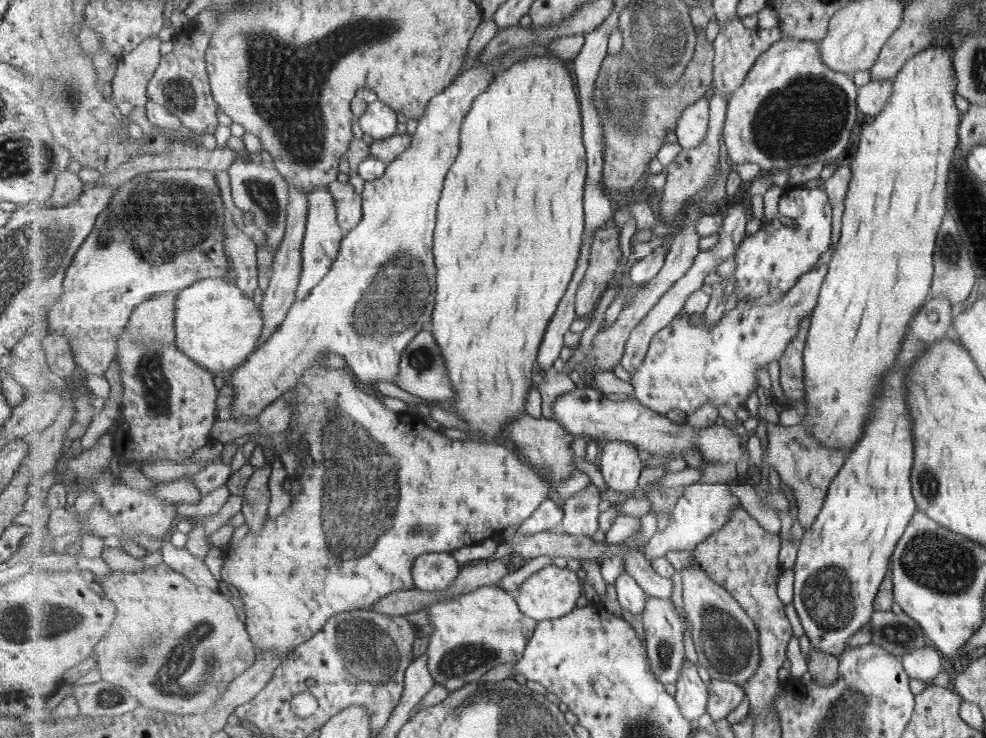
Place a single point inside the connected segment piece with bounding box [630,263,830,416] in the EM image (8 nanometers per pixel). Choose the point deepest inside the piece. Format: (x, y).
(688, 366)

